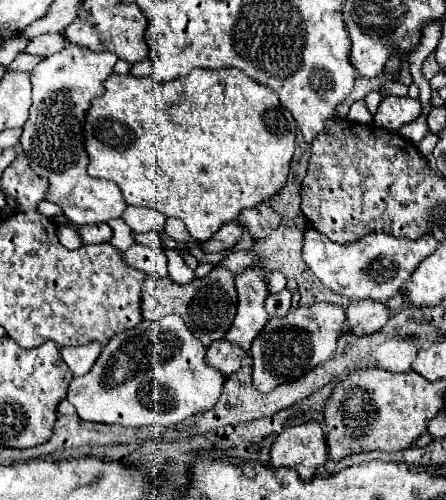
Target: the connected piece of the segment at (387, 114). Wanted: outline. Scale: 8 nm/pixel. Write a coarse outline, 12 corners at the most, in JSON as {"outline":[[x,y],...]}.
{"outline":[[385,95],[373,115],[397,131],[421,115],[417,99]]}

